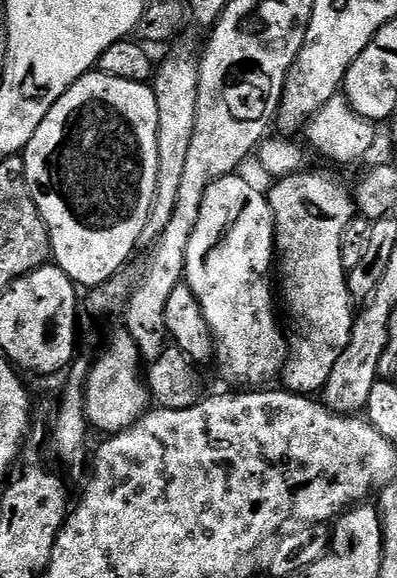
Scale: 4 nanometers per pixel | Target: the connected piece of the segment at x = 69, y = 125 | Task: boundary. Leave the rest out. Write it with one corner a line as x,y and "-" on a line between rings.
90,72
85,74
43,116
43,124
35,128
31,140
26,144
23,151
25,159
25,183
29,185
29,194
35,200
39,208
41,218
45,222
45,227
51,240
53,249
52,261
61,269
73,283
81,288
96,288
111,279
118,277
122,273
125,261
133,254
133,249
138,249
143,228
147,224
147,216
151,216
151,208
155,200
155,188
159,180
159,108
155,104
152,85
143,82
132,82
131,80
119,80
110,74
100,72

